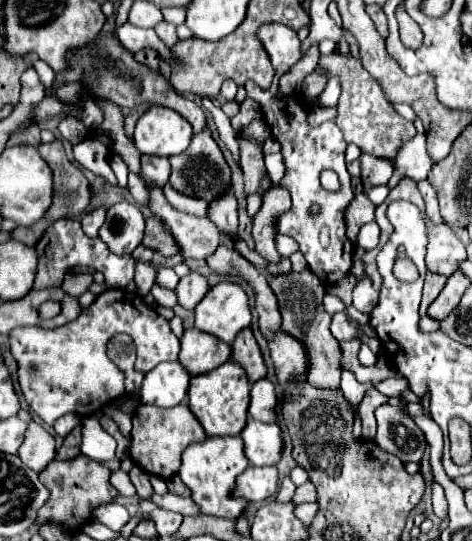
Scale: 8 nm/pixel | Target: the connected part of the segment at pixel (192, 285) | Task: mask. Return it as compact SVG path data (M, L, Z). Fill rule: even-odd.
M191 272L187 276L183 276L175 288L175 294L177 294L177 300L183 308L195 308L203 296L207 294L209 290L209 284L205 282L205 278L197 272Z

